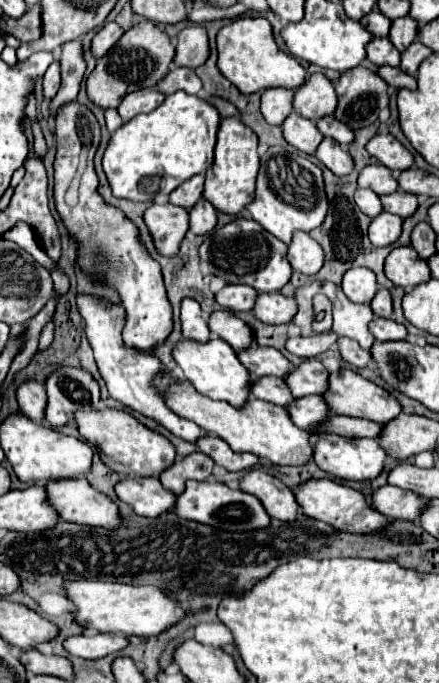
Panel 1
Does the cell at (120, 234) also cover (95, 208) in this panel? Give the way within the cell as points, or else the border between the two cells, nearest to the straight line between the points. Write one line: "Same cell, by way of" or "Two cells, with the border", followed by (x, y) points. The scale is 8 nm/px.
Same cell, by way of (102, 225)

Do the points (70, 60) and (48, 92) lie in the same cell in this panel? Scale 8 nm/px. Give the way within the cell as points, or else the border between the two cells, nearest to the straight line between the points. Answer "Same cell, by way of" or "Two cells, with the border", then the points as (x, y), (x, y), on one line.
Two cells, with the border (51, 100), (57, 95), (58, 89), (60, 88), (61, 73), (60, 64), (58, 63), (57, 59)

